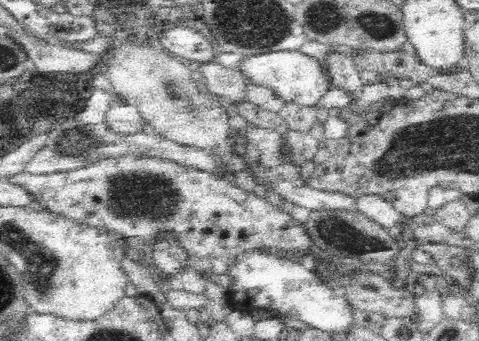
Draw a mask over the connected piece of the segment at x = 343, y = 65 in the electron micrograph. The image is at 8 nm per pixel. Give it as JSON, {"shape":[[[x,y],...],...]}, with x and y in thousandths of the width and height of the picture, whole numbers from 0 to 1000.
{"shape":[[[687,150],[676,179],[685,196],[685,220],[693,232],[695,258],[735,276],[739,293],[749,290],[760,246],[754,238],[754,211],[743,202],[737,170],[708,150]]]}

